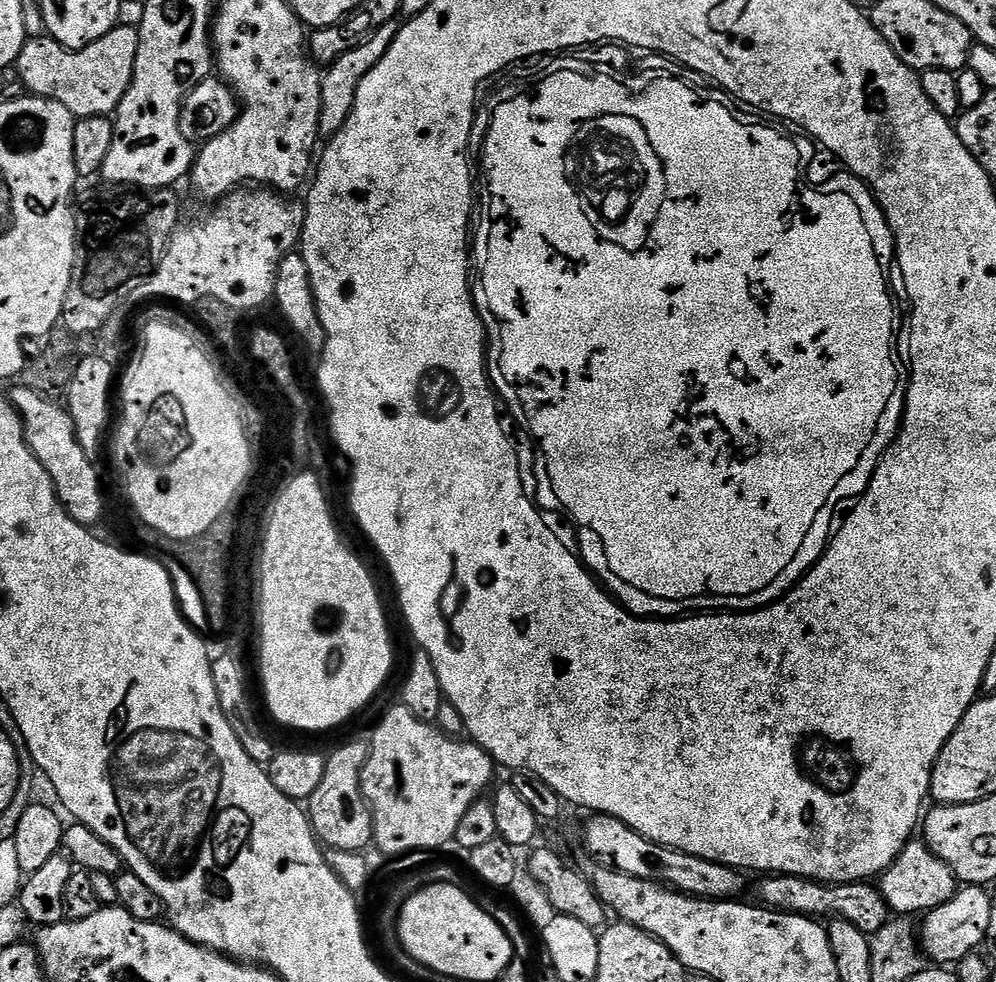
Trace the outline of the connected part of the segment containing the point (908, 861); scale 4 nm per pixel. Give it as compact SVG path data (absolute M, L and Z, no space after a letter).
M913 838L879 877L878 887L889 909L901 917L908 918L913 915L911 912L927 914L933 908L950 902L950 898L954 898L958 891L958 881L950 866L938 859L923 839Z

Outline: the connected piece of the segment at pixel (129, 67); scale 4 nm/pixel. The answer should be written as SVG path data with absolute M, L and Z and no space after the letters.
M123 26L112 28L110 34L98 38L98 42L75 50L63 48L57 40L47 35L33 36L24 41L24 49L14 68L20 71L20 80L31 95L66 106L66 110L70 110L77 118L111 117L128 93L139 41L137 29Z

